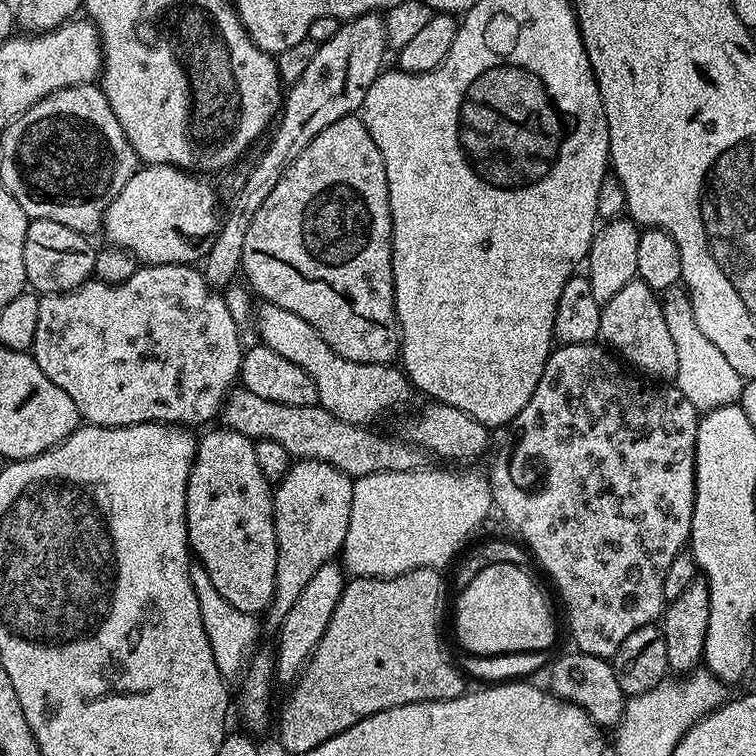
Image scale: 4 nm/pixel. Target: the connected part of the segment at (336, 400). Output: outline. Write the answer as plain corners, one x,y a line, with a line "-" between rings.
268,301
254,314
257,337
268,349
281,354
309,374
318,390
317,403
335,417
357,426
373,423
383,412
400,408
414,397
414,389
405,373
394,364
360,363
344,359
304,318

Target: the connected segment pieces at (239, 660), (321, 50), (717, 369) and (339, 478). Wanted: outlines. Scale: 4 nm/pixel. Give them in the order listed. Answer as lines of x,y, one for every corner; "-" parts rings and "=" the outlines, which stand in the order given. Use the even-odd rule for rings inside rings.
199,562
189,563
190,582
194,586
194,594
198,594
198,610
202,610
202,626
206,626
206,638
210,638
210,650
214,653
214,666
224,676
225,681
239,681
243,671
248,667
248,661
257,651
256,643
260,640
260,628
257,617
250,612
238,610
238,606
230,606
214,582
210,582
210,574
=
369,14
343,21
338,34
334,34
334,38
330,38
315,49
316,53
309,58
308,65
301,70
300,77
293,82
292,89
289,92
287,89
282,100
280,115
270,132
272,141
265,146
264,153
257,158
256,165
249,170
244,185
237,190
236,197
233,198
232,205
228,208
228,213
226,211
223,213
220,230
216,233
216,239
212,241
210,250
202,261
204,277
208,279
213,289
227,289
236,278
234,277
236,272
238,274
241,271
242,246
246,246
246,230
250,230
250,222
254,222
254,214
258,214
262,202
270,198
274,186
278,186
278,178
282,178
282,174
291,166
294,158
298,158
298,154
302,154
302,150
306,150
306,146
310,146
310,142
318,138
318,134
322,134
326,126
334,126
334,122
359,113
363,109
366,90
370,90
370,86
385,67
384,52
386,53
387,48
388,40
384,37
383,15
=
680,286
668,288
662,292
660,304
667,329
670,330
671,337
674,338
675,349
678,350
678,370
674,379
675,387
680,388
682,394
686,394
686,398
690,398
690,402
694,402
694,406
698,410
711,410
721,408
723,404
737,403
746,381
743,376
738,374
738,370
734,370
734,366
730,366
730,362
726,362
722,350
718,350
718,346
714,346
714,342
710,342
710,338
706,338
706,334
702,334
698,321
694,319
694,306
687,291
=
296,460
288,473
275,485
272,494
272,517
278,542
276,594
272,597
272,624
280,625
298,594
324,564
341,555
346,530
350,526
353,477
317,460

